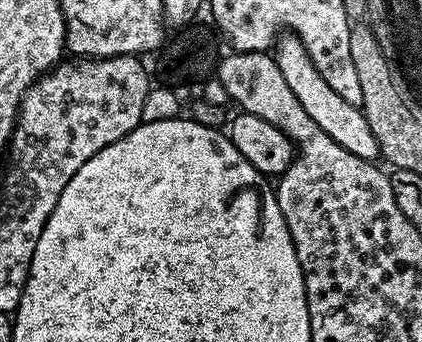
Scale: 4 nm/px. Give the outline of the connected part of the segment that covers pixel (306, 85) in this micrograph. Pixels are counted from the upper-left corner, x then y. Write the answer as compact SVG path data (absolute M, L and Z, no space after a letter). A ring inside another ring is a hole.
M282 33L277 39L278 44L272 48L274 60L276 65L280 65L280 74L292 89L296 101L304 105L304 113L308 113L308 117L312 117L312 121L316 121L316 125L320 125L320 129L324 129L324 133L328 133L328 137L336 141L336 145L348 149L348 153L356 153L356 157L361 159L377 160L380 155L378 142L376 137L372 137L372 129L368 129L368 121L361 107L344 101L344 97L340 97L340 93L336 93L336 89L332 89L332 85L328 85L328 81L320 77L312 57L308 57L308 51L304 49L298 35Z

